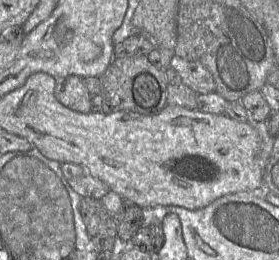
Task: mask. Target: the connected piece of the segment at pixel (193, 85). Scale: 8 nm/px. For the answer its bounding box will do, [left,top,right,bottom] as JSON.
[169,54,216,93]

